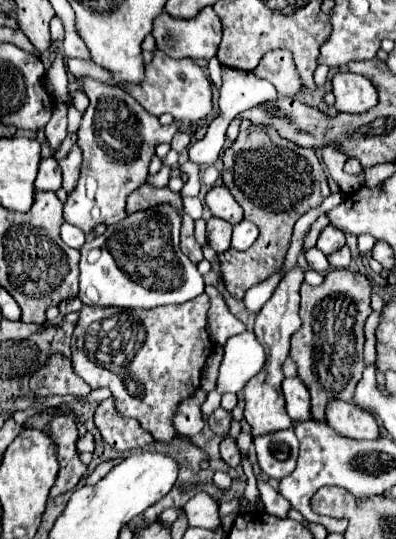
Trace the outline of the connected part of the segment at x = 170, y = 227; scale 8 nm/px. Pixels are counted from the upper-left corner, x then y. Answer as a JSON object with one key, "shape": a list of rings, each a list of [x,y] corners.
{"shape":[[[172,206],[134,212],[106,228],[104,234],[88,240],[80,254],[80,294],[86,306],[116,306],[130,310],[152,310],[168,304],[184,304],[204,292],[204,280],[196,264],[180,252],[180,218]]]}

